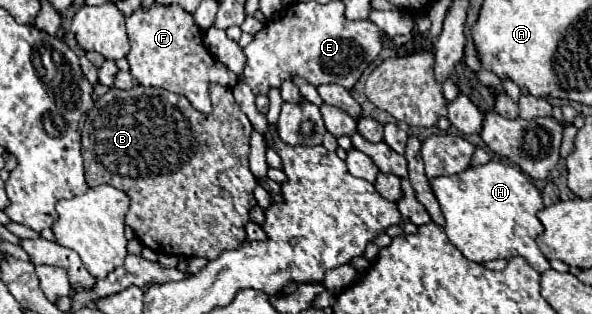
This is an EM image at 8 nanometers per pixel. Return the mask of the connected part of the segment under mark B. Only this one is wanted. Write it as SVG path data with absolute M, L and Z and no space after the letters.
M210 84L211 114L197 112L185 96L151 86L133 86L131 90L111 88L87 112L81 132L81 150L85 160L85 180L89 188L109 184L123 190L131 204L125 214L125 224L133 228L135 238L157 254L171 256L203 256L219 258L223 250L239 248L245 240L249 210L255 206L253 190L257 178L249 170L249 136L251 122L237 108L229 88Z

